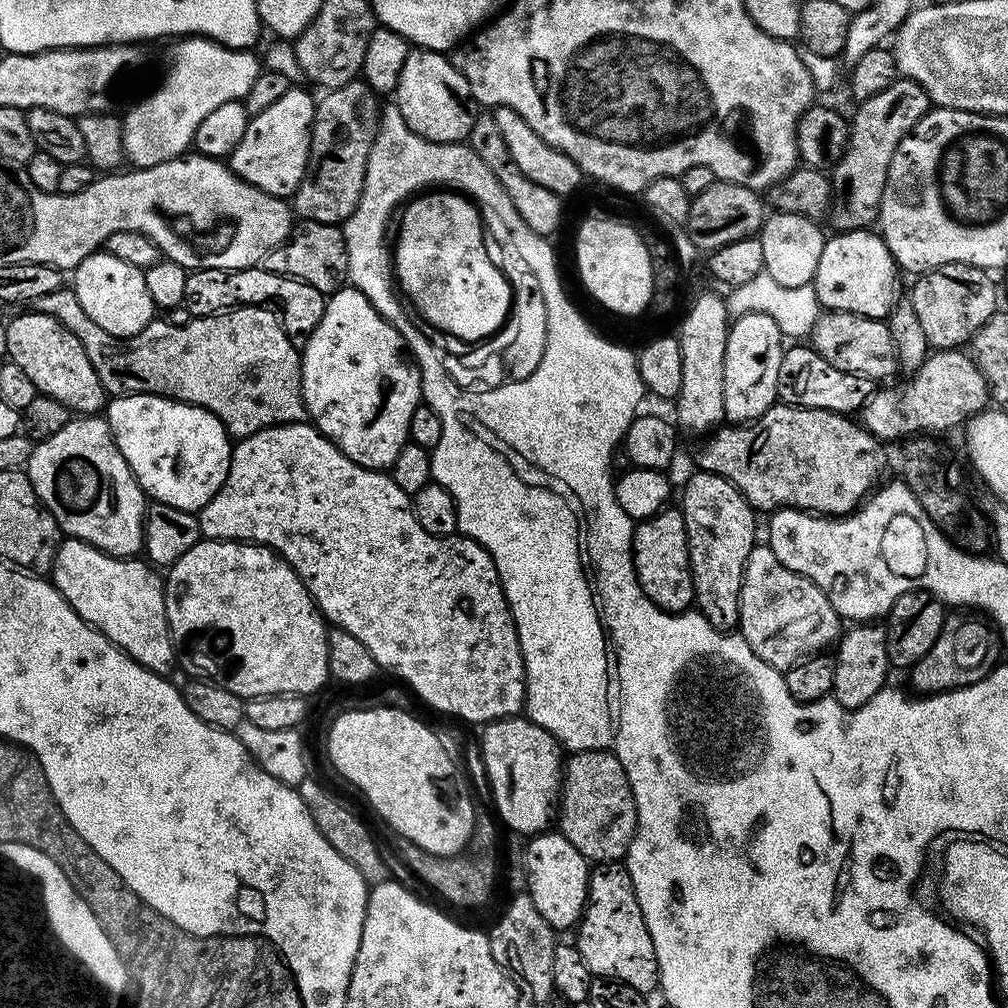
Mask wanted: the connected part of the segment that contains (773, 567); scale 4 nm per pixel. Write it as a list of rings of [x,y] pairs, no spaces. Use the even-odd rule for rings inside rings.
[[[757,543],[755,548],[750,550],[750,558],[744,567],[744,581],[740,591],[740,623],[738,625],[739,635],[766,662],[771,668],[787,670],[800,663],[801,660],[808,659],[825,651],[824,648],[835,645],[841,635],[842,617],[834,610],[830,598],[819,588],[813,580],[807,580],[802,574],[794,574],[794,570],[786,570],[782,562],[778,562],[774,550],[770,550],[767,543]]]

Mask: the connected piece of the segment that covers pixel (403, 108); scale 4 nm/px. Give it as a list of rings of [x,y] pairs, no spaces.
[[[409,51],[406,66],[402,66],[402,74],[398,74],[394,99],[394,107],[402,114],[409,130],[435,144],[467,141],[476,125],[478,105],[472,97],[470,82],[466,82],[443,52]]]

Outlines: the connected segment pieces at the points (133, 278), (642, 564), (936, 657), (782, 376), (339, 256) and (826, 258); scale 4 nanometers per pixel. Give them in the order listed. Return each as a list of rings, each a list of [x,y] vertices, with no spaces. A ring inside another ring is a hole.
[[[97,250],[82,258],[71,276],[72,288],[76,291],[75,303],[86,310],[86,314],[106,330],[106,334],[133,336],[154,319],[154,305],[150,290],[146,290],[144,273],[130,266],[130,262],[122,262],[122,258],[114,258],[114,254],[106,250]]]
[[[665,506],[648,519],[639,521],[632,534],[632,561],[636,580],[646,598],[661,612],[686,612],[694,604],[694,586],[688,557],[684,513],[676,506]]]
[[[956,610],[945,615],[941,633],[933,646],[910,669],[911,691],[916,694],[953,692],[955,688],[969,688],[991,673],[997,663],[996,655],[1002,651],[999,635],[983,615]],[[996,660],[996,661],[995,661]]]
[[[810,346],[804,348],[785,347],[782,367],[778,369],[778,400],[781,404],[793,404],[799,408],[817,408],[827,412],[856,414],[864,407],[874,391],[874,382],[868,376],[859,376],[846,370],[838,370],[838,366],[830,366],[826,358],[822,358]]]
[[[310,222],[297,223],[283,244],[272,249],[262,261],[268,272],[290,276],[303,284],[314,286],[314,290],[325,294],[337,292],[345,283],[348,274],[348,251],[343,231],[335,224]]]
[[[855,228],[836,232],[825,239],[816,276],[811,284],[817,290],[821,309],[862,314],[866,318],[887,321],[901,299],[899,275],[899,267],[883,237],[873,229]]]

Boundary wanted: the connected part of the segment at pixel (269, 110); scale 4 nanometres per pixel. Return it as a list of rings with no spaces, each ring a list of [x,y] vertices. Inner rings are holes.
[[[290,86],[286,90],[286,94],[282,94],[282,98],[278,98],[278,102],[274,102],[274,106],[266,106],[266,110],[262,110],[262,114],[258,114],[254,117],[254,126],[248,127],[246,134],[242,134],[242,142],[238,142],[238,146],[226,160],[228,167],[232,169],[232,173],[235,174],[235,176],[241,176],[247,184],[252,184],[258,190],[262,190],[263,192],[280,194],[283,193],[283,188],[288,188],[287,190],[295,189],[296,185],[300,183],[301,176],[304,175],[304,167],[308,161],[308,147],[310,146],[310,134],[312,133],[312,119],[314,118],[315,113],[316,100],[314,99],[314,96],[311,96],[311,94],[304,88]]]

